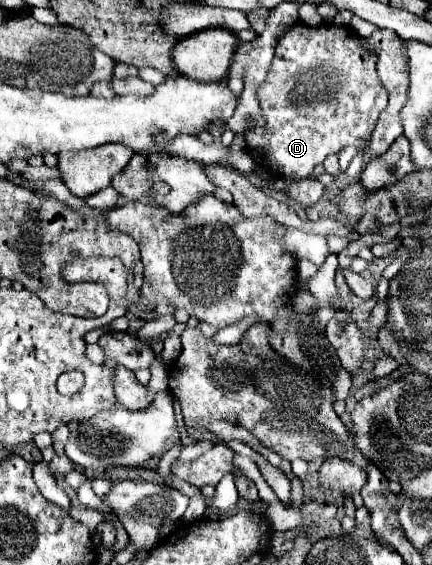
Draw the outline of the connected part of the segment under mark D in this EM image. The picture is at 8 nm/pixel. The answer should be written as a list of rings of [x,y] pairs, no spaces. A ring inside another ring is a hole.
[[[295,22],[277,40],[273,62],[269,66],[265,84],[259,90],[267,132],[263,136],[255,136],[253,144],[249,144],[249,154],[255,158],[257,166],[273,172],[279,178],[309,178],[317,164],[321,164],[327,156],[337,154],[341,148],[367,148],[377,118],[387,106],[387,90],[377,76],[375,64],[375,52],[367,50],[365,40],[349,26],[335,26],[333,22],[327,22],[311,28],[303,22]]]

